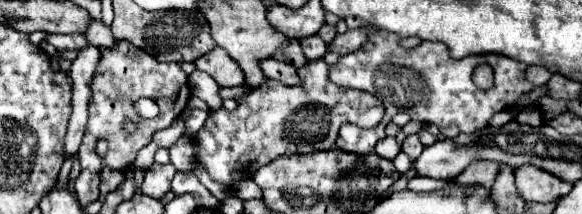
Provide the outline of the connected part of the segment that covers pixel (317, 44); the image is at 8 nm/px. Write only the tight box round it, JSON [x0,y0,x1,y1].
[301,34,327,60]

